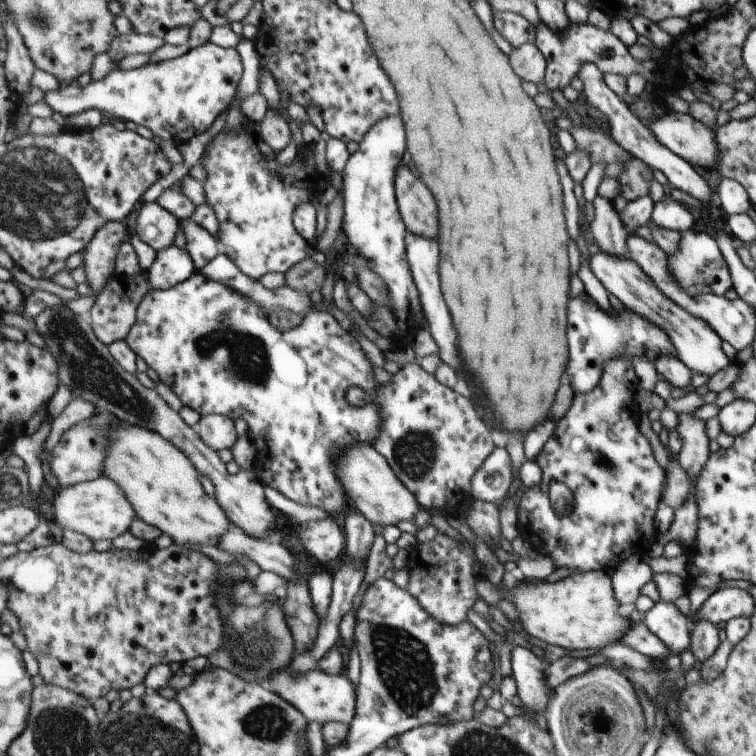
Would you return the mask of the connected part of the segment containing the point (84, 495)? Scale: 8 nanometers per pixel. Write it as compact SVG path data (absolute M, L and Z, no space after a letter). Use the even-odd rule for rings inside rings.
M100 477L69 489L61 489L55 498L55 522L64 532L76 531L89 536L93 541L115 540L121 534L129 532L138 516L136 508L125 495L124 488L108 477Z

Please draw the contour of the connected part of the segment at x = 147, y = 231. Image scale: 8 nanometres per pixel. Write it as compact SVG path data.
M145 202L136 215L135 233L155 251L174 245L180 222L157 202Z

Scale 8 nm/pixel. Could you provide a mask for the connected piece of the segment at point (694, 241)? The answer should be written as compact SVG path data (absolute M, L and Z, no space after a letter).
M696 228L680 234L680 244L675 255L668 256L668 267L676 284L689 295L711 294L724 296L733 286L728 264L710 234Z

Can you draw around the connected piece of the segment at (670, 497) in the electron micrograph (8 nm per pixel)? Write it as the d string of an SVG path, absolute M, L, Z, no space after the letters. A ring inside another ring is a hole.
M672 454L672 462L666 467L667 483L662 495L662 505L675 510L680 508L694 488L694 478L679 466Z

